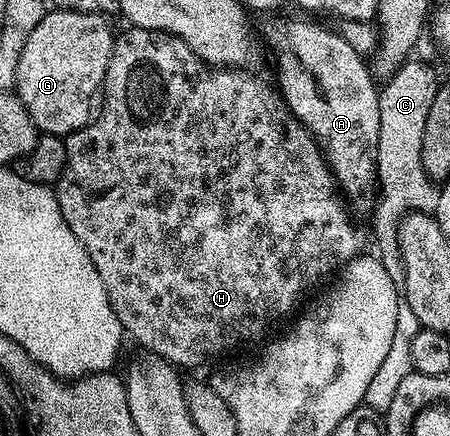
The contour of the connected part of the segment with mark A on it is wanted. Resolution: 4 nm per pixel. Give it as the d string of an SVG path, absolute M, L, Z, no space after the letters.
M278 19L275 23L266 23L262 27L262 31L266 34L266 43L270 46L270 51L274 54L274 63L278 66L278 83L277 90L280 92L280 98L286 104L286 110L290 112L294 118L300 120L311 135L318 141L318 146L322 148L330 169L333 171L339 186L345 191L347 196L350 195L366 195L376 187L376 176L378 174L378 162L376 161L376 149L378 148L378 138L380 137L380 105L378 104L379 84L374 84L374 79L370 76L370 71L366 68L367 60L360 53L356 53L356 49L352 49L348 45L348 41L337 30L329 31L326 27L321 27L318 23L309 23L306 19Z

